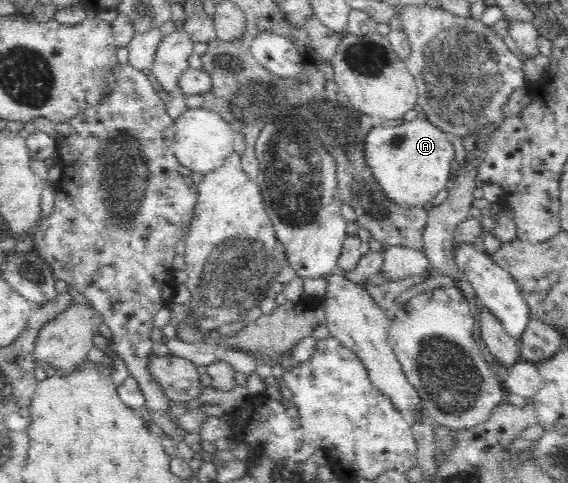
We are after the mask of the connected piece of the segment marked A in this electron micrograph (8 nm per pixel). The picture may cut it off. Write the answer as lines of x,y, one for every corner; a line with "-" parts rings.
422,116
395,127
387,127
378,121
366,137
366,151
373,177
386,195
401,206
431,202
446,188
455,157
449,135

